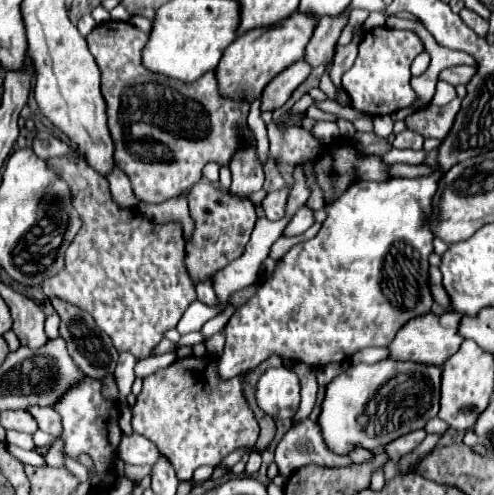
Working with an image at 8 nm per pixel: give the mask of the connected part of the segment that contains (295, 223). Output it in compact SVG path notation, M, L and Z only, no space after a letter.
M302 207L302 209L298 209L298 211L294 213L292 223L288 223L288 229L286 229L284 235L288 235L288 237L292 237L292 235L300 235L300 233L304 233L312 223L314 223L312 211L306 209L306 207Z

